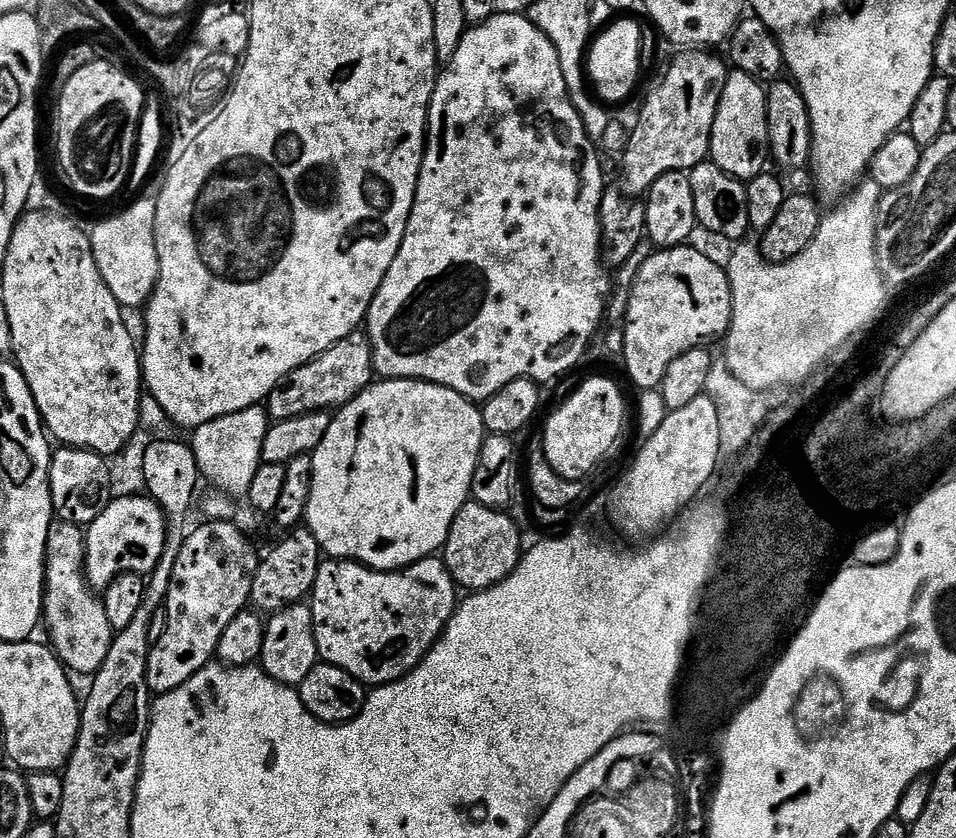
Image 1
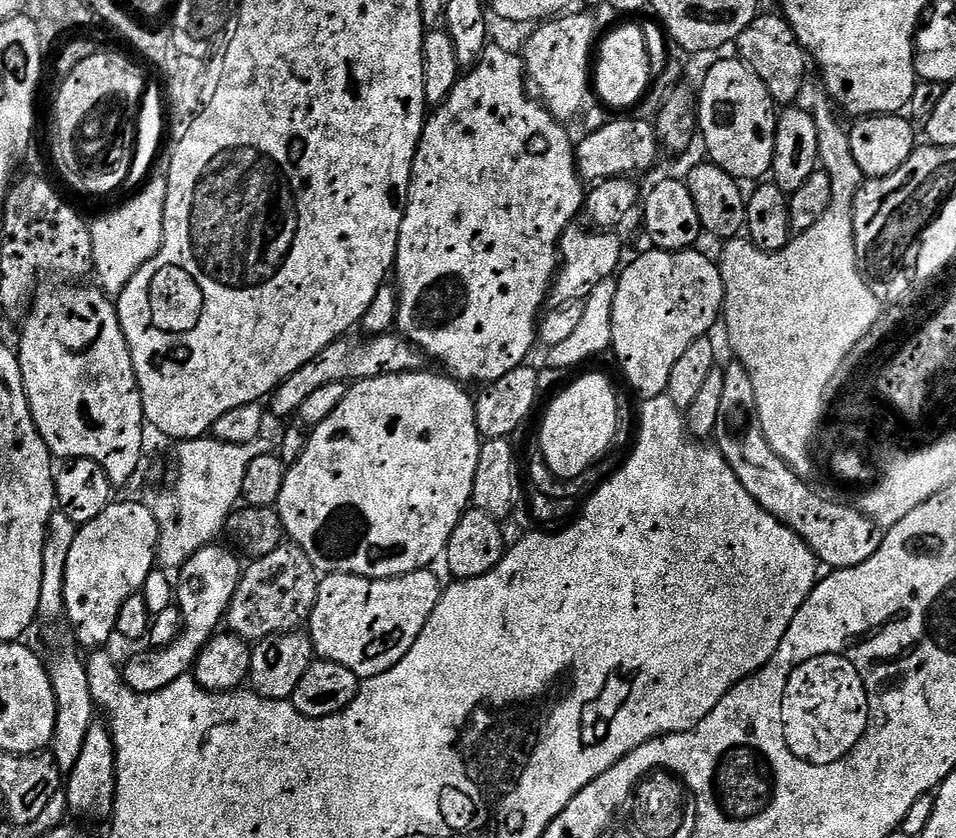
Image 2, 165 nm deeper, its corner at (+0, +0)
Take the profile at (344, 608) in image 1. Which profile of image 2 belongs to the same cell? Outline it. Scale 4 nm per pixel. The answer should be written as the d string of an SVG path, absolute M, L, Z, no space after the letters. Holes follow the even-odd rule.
M432 570L391 576L389 580L371 580L365 576L351 576L341 572L325 575L320 580L314 610L306 625L315 655L321 660L338 662L338 666L346 666L346 670L361 678L377 676L390 670L402 662L402 658L406 658L418 634L422 634L430 614L434 614L434 606L438 606L441 591L442 583Z

